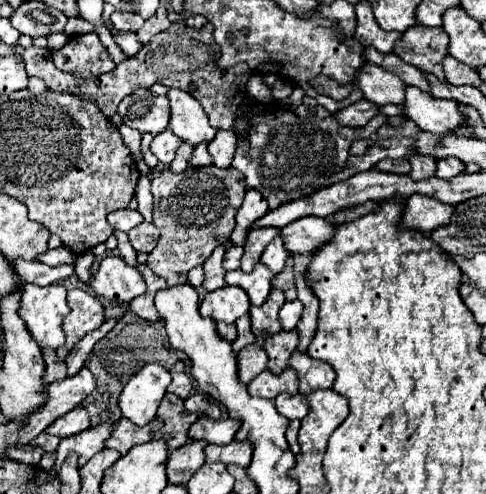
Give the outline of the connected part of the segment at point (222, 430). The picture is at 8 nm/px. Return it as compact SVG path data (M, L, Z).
M200 417L188 431L190 439L204 439L208 443L216 445L228 445L236 431L240 429L240 423L234 419L224 419L224 421L214 421L208 417Z

